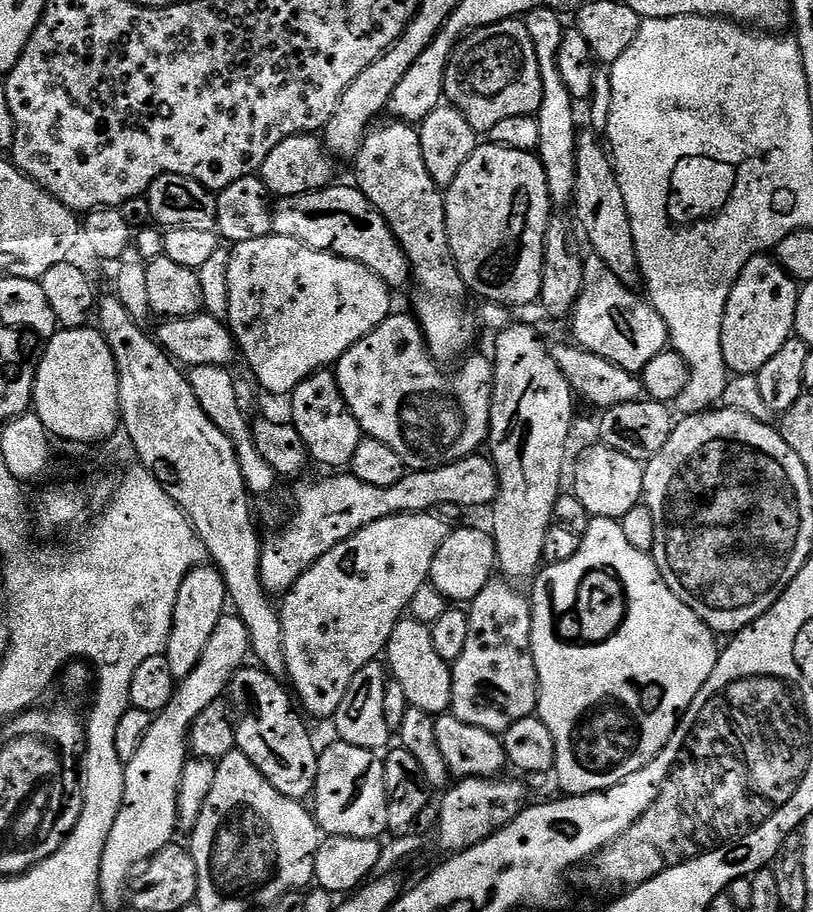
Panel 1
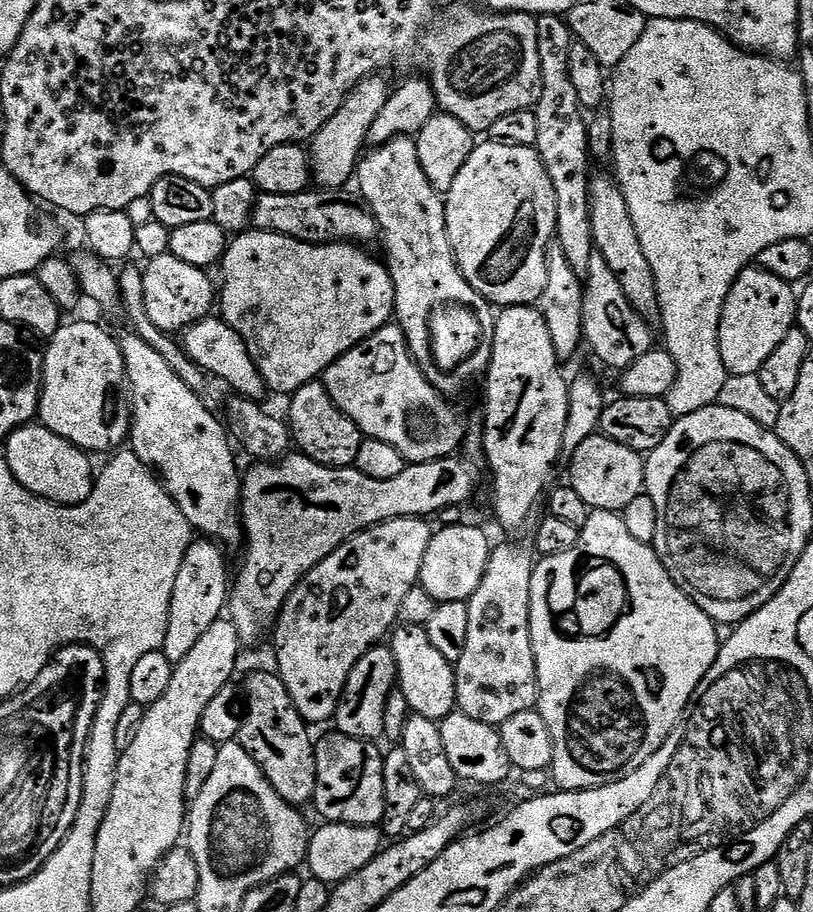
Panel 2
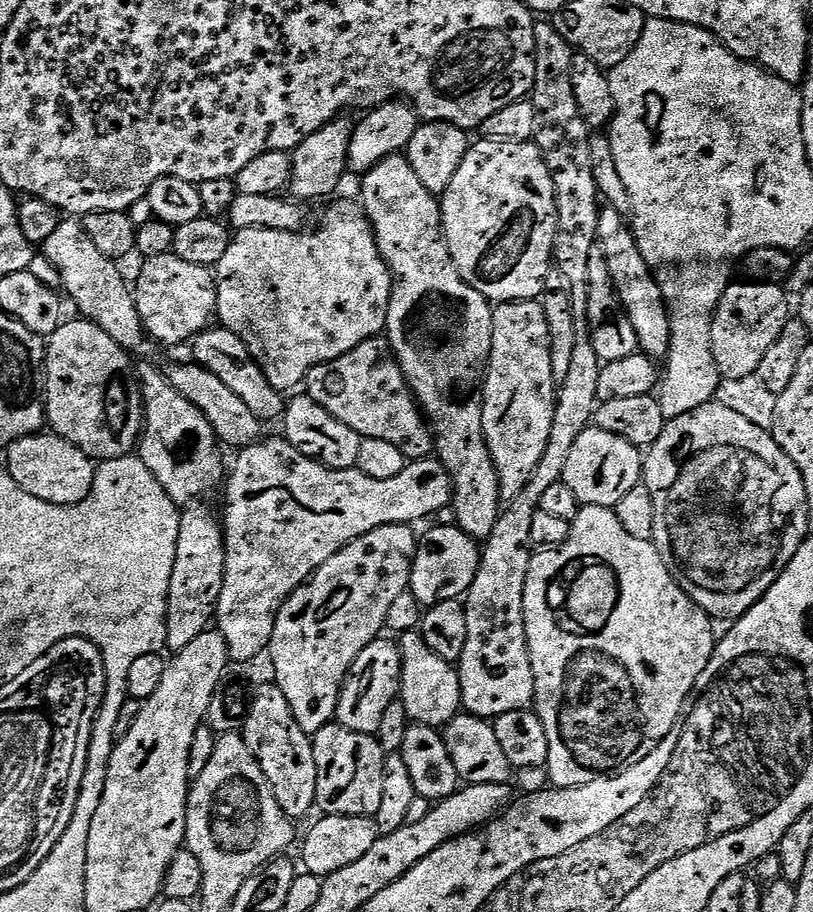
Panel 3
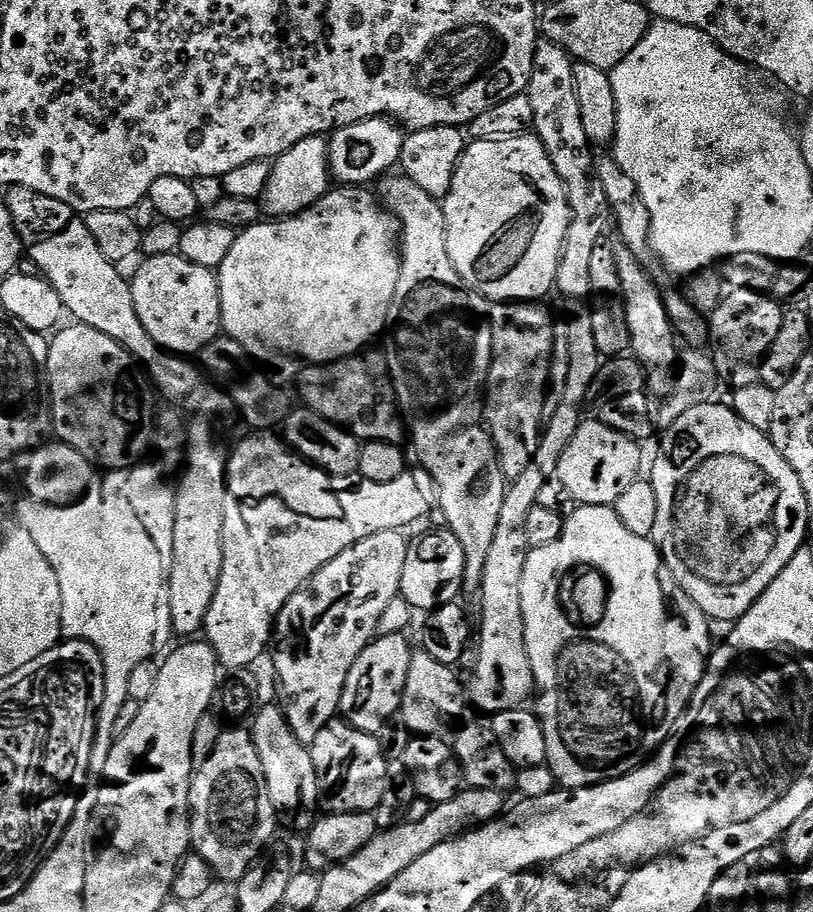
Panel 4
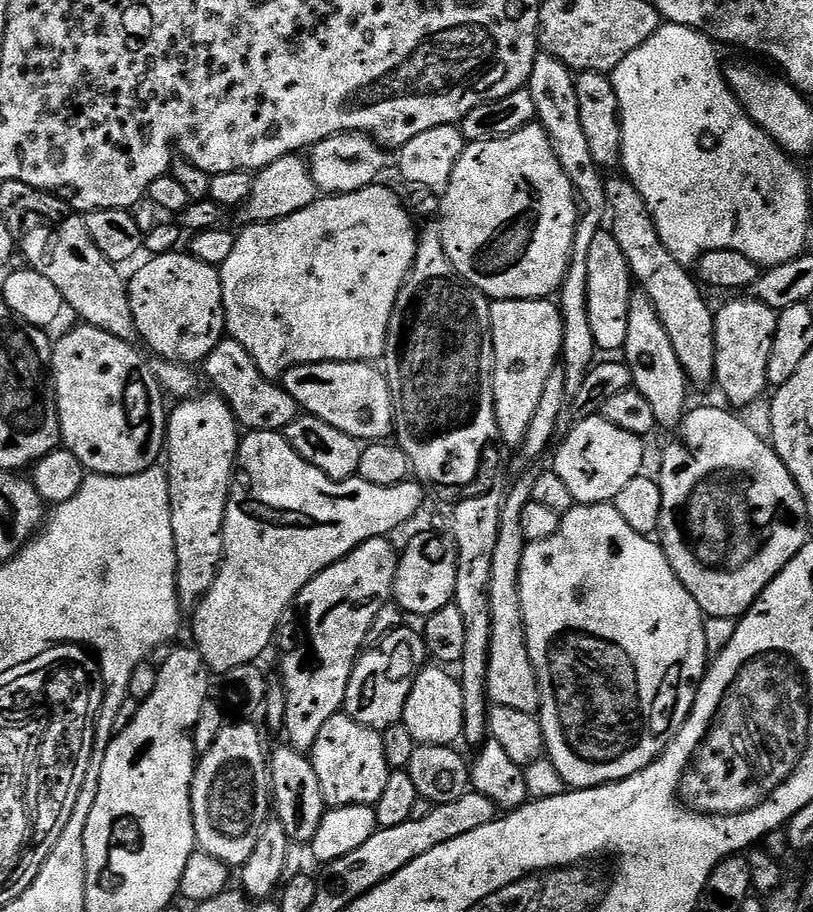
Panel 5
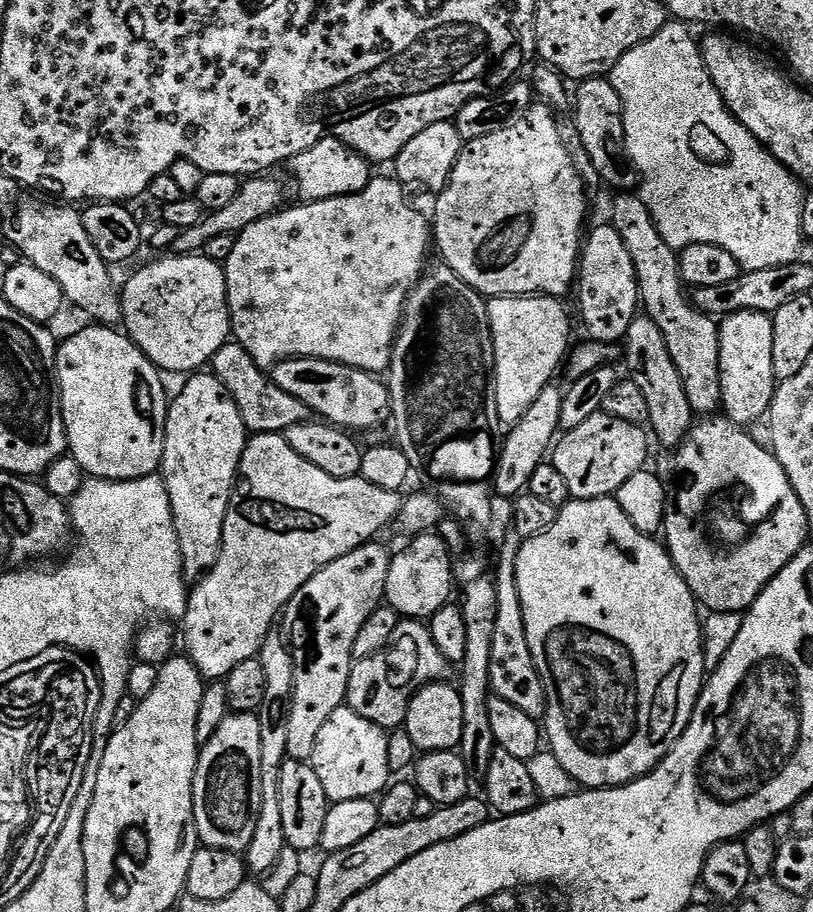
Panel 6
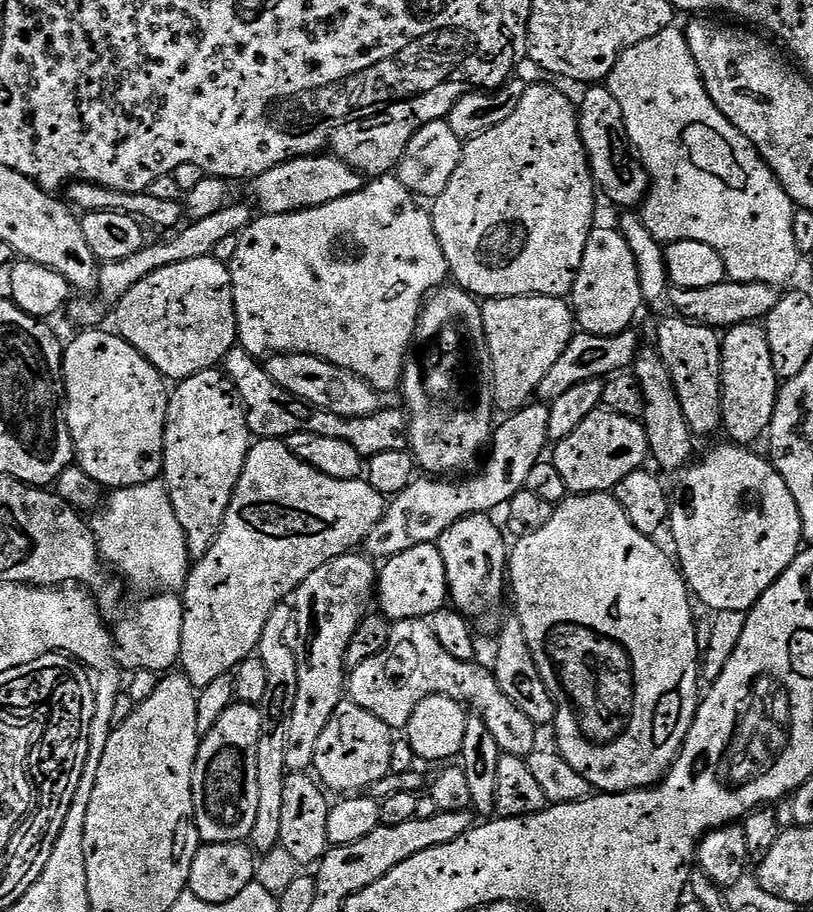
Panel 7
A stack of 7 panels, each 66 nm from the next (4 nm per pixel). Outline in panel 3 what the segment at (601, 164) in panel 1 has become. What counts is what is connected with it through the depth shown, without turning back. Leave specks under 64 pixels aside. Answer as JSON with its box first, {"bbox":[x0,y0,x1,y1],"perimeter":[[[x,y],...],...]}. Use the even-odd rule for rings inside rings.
{"bbox":[598,206,674,358],"perimeter":[[[611,206],[601,207],[600,210],[598,250],[606,258],[610,282],[620,298],[624,313],[630,318],[630,326],[634,326],[634,334],[638,334],[639,351],[653,358],[667,357],[674,323],[673,317],[668,317],[669,301],[665,300],[662,286],[656,281],[656,275],[653,274],[646,258],[642,258],[642,250],[638,250],[636,234],[632,231],[625,213]]]}

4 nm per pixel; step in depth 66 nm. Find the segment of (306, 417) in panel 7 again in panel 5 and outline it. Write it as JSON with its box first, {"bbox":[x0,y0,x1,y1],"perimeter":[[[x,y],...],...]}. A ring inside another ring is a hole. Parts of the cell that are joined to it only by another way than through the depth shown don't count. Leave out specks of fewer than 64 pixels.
{"bbox":[202,338,298,433],"perimeter":[[[225,338],[202,362],[202,372],[208,375],[215,391],[224,397],[236,416],[237,424],[253,432],[283,433],[290,422],[294,422],[298,415],[298,406],[294,398],[277,381],[267,380],[258,370],[254,358],[242,350],[237,340]]]}

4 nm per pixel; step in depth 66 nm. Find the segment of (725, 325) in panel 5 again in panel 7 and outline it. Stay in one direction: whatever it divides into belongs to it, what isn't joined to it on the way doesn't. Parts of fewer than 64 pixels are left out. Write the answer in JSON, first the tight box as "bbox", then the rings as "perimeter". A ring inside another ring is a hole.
{"bbox":[720,323,781,446],"perimeter":[[[759,323],[739,324],[727,329],[720,341],[720,393],[722,394],[722,428],[731,443],[741,446],[755,445],[755,440],[765,435],[774,418],[776,394],[780,390],[781,381],[774,370],[774,358],[770,358],[770,342],[766,338],[763,327]]]}

